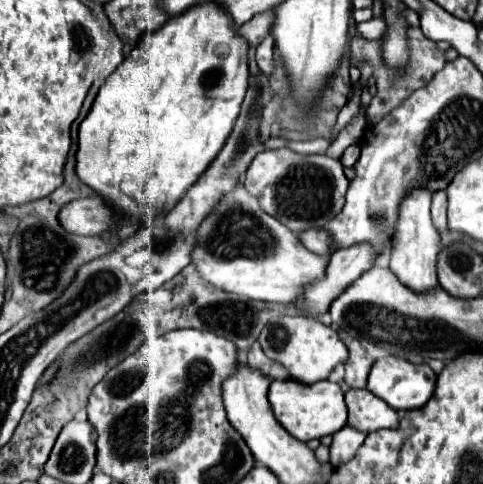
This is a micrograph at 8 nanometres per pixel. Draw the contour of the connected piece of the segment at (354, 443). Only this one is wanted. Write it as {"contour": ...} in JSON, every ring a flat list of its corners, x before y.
{"contour":[[344,426,342,430,338,430,332,436,332,444,330,444,330,464,336,468,336,466,352,460,356,450,362,446,364,438,366,438,366,434,352,426]]}

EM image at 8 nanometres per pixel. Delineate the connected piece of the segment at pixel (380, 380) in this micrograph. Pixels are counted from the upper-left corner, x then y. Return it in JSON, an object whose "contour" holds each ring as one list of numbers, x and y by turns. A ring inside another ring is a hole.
{"contour":[[386,356,376,360,368,376,368,390,386,404,390,404,394,410,414,410,424,406,424,402,428,402,428,398,434,392,434,384,436,384,436,374,428,364,412,364,396,356]]}

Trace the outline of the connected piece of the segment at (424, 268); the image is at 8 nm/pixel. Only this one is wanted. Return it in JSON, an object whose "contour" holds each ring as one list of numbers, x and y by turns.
{"contour":[[416,190,416,194,408,194,404,206,400,208,400,222,396,224,396,242,392,242,392,258,390,270,396,278,416,294,430,294,438,288,436,264,442,252,440,234,432,226,430,220,430,194,426,190]]}

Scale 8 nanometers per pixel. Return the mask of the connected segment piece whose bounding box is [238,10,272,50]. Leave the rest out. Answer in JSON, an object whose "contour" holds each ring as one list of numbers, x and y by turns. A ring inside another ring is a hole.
{"contour":[[268,10,268,12,264,12,260,18,252,18,252,22,248,22,248,24,244,24,240,30,238,30,238,34,250,44,250,48,254,50,262,40,264,40,264,36,268,34,268,26,272,24,272,10]]}

